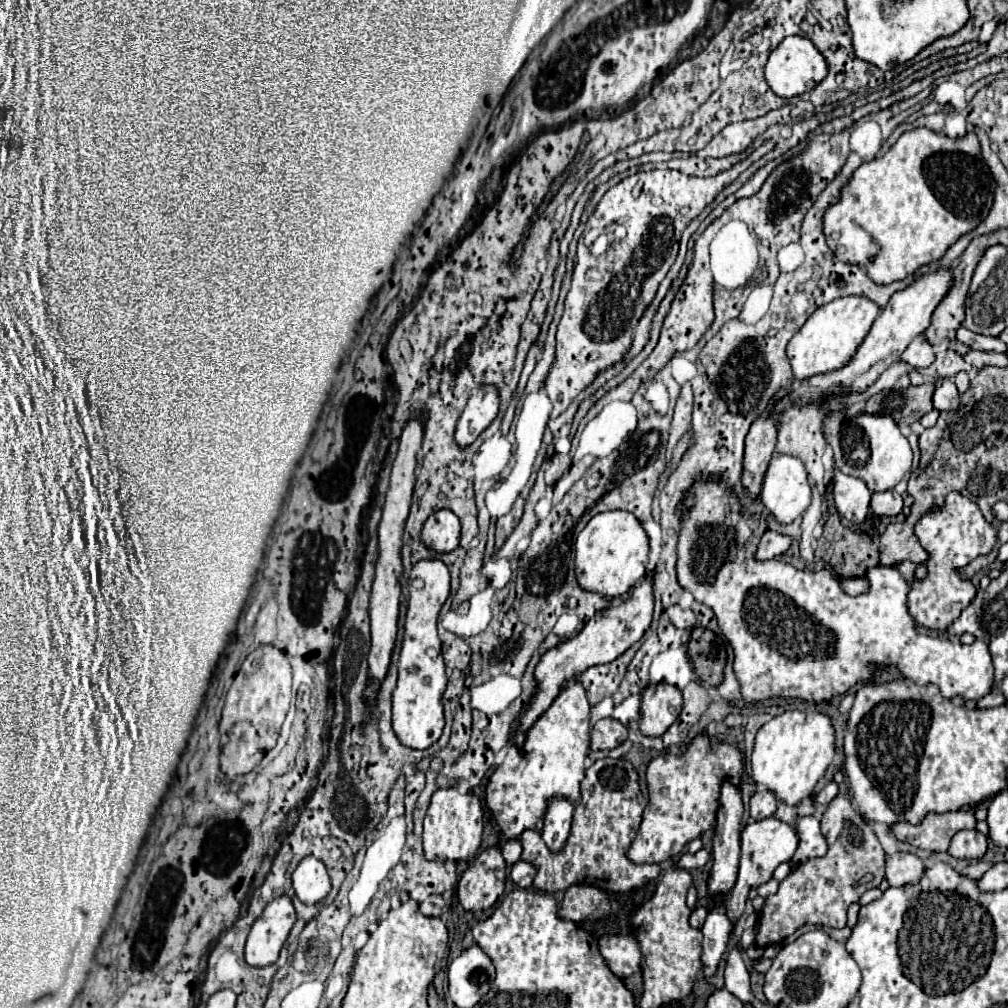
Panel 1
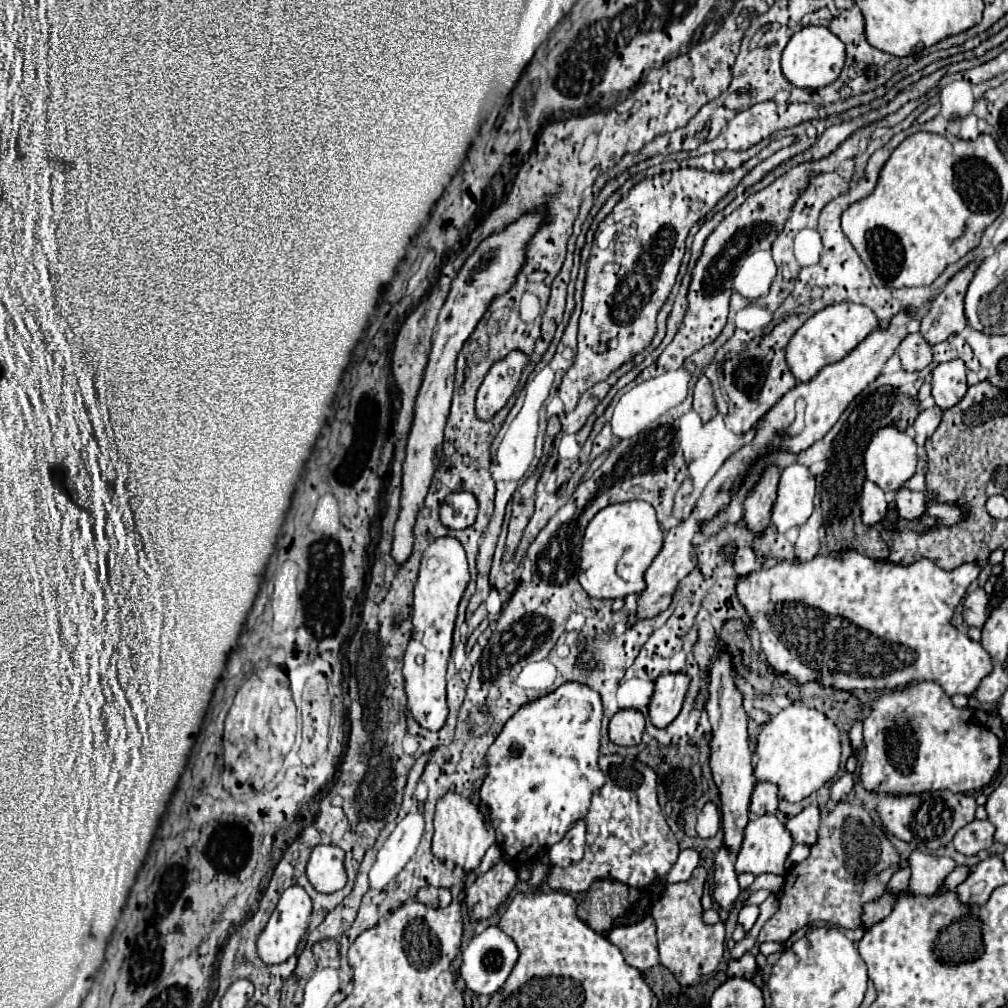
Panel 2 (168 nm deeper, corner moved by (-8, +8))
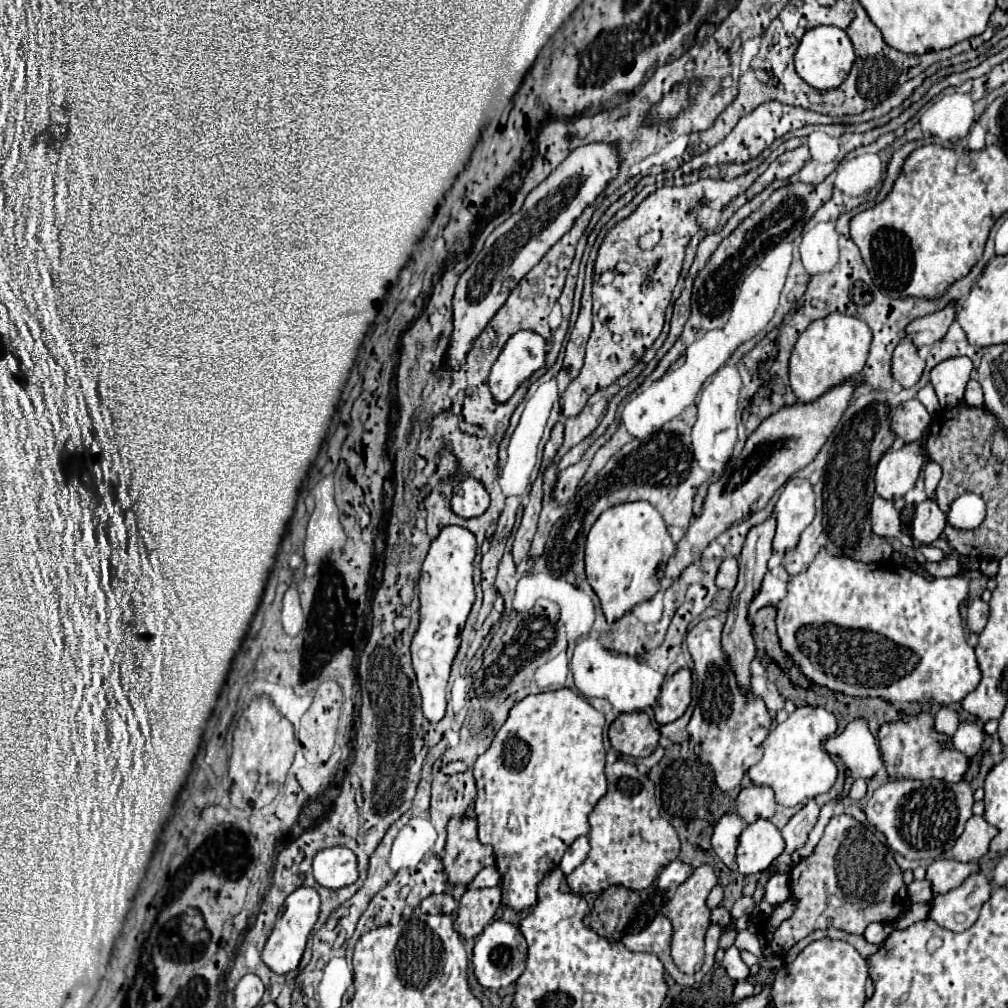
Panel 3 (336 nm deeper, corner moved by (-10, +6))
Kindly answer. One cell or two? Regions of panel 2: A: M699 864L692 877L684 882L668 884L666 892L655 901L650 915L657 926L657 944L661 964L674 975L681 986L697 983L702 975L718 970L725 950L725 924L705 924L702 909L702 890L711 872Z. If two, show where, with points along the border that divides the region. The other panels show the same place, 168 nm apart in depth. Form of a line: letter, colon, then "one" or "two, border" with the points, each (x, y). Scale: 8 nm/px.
A: one

